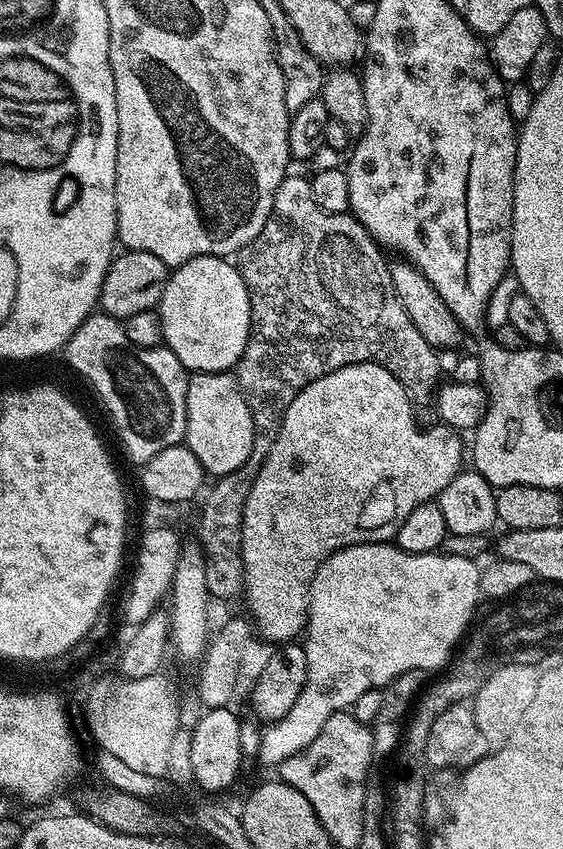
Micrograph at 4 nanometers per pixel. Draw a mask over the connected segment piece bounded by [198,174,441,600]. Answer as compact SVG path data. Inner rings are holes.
M295 174L285 176L278 186L266 226L262 226L260 233L245 248L240 249L238 267L250 298L252 325L248 327L248 341L242 358L236 363L234 375L246 398L246 406L250 406L257 433L250 458L246 458L238 470L219 477L213 483L216 485L207 489L208 497L207 492L203 497L204 509L200 512L198 539L200 549L204 552L209 597L228 600L231 596L239 597L244 591L244 563L240 555L246 498L290 402L298 398L307 384L351 364L377 364L390 370L390 374L402 382L409 396L417 401L426 399L428 395L429 399L437 391L441 383L437 349L431 348L426 338L418 334L414 322L410 322L410 314L406 314L402 302L398 302L392 270L383 255L385 253L380 245L356 221L355 216L348 212L326 214L326 210L318 210L314 194L310 194L308 180Z

